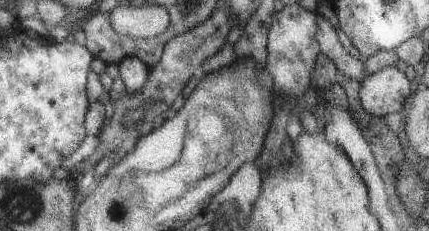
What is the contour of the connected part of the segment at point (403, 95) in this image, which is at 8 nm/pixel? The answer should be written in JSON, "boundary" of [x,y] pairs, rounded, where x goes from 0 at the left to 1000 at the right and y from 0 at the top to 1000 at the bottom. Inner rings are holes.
{"boundary":[[[897,290],[841,351],[837,437],[841,463],[874,515],[902,489],[930,489],[944,429],[958,420],[958,385],[944,316],[916,290]]]}

